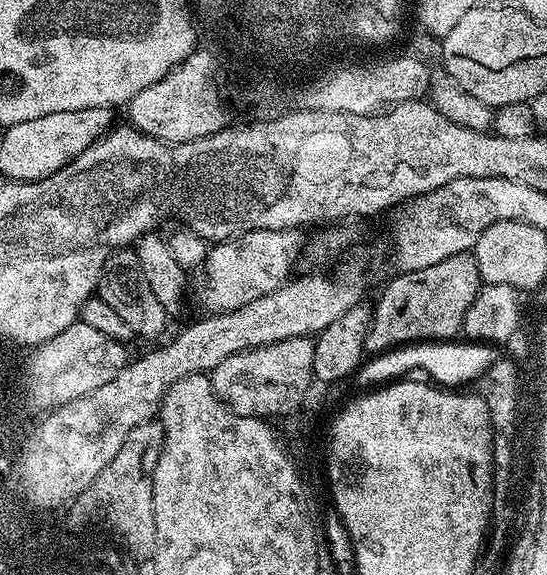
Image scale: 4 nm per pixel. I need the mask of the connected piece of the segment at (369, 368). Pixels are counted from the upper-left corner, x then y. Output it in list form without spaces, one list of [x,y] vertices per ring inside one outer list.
[[[421,341],[414,344],[404,344],[389,351],[379,352],[365,360],[357,370],[356,378],[364,389],[380,387],[405,378],[412,371],[422,371],[429,380],[437,386],[446,389],[456,389],[462,385],[475,382],[495,362],[500,360],[502,353],[493,344],[475,341]]]

